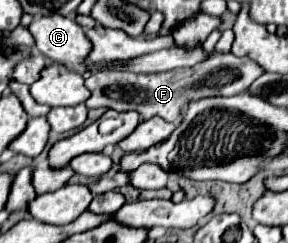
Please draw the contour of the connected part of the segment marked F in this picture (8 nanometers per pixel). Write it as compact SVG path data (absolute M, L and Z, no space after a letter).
M217 54L207 56L207 62L199 62L199 66L167 70L157 74L135 74L135 72L97 72L85 80L91 96L85 102L87 108L113 108L117 112L137 112L141 118L161 116L167 122L173 122L191 98L211 98L211 96L235 96L249 88L263 74L261 66L251 62L249 58L237 58L235 54Z

